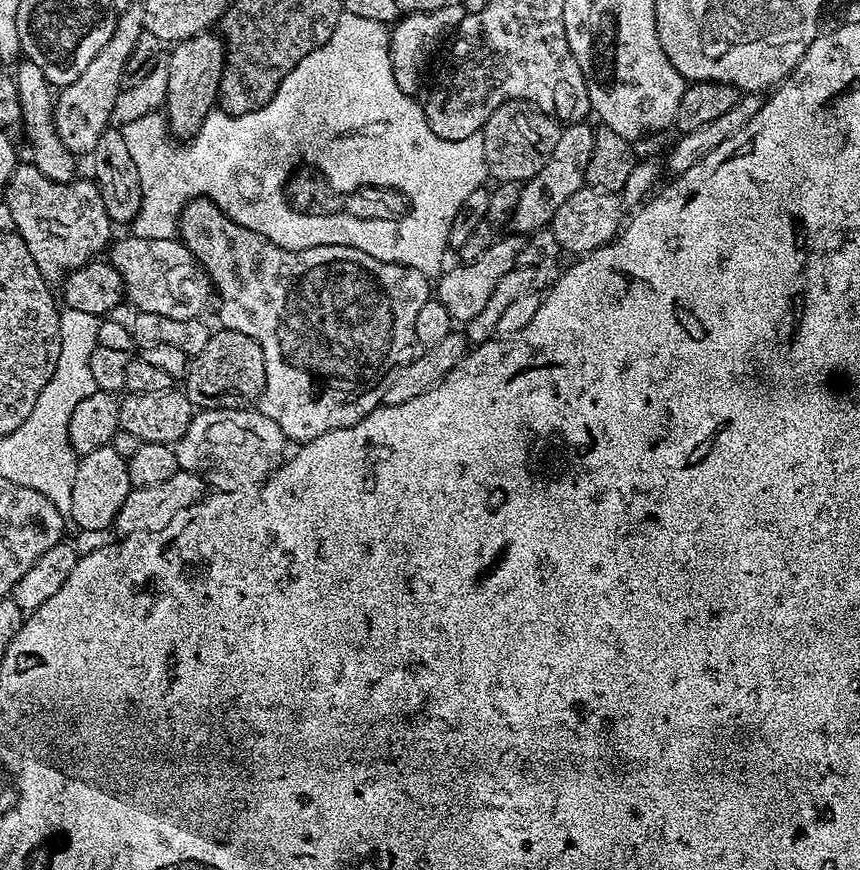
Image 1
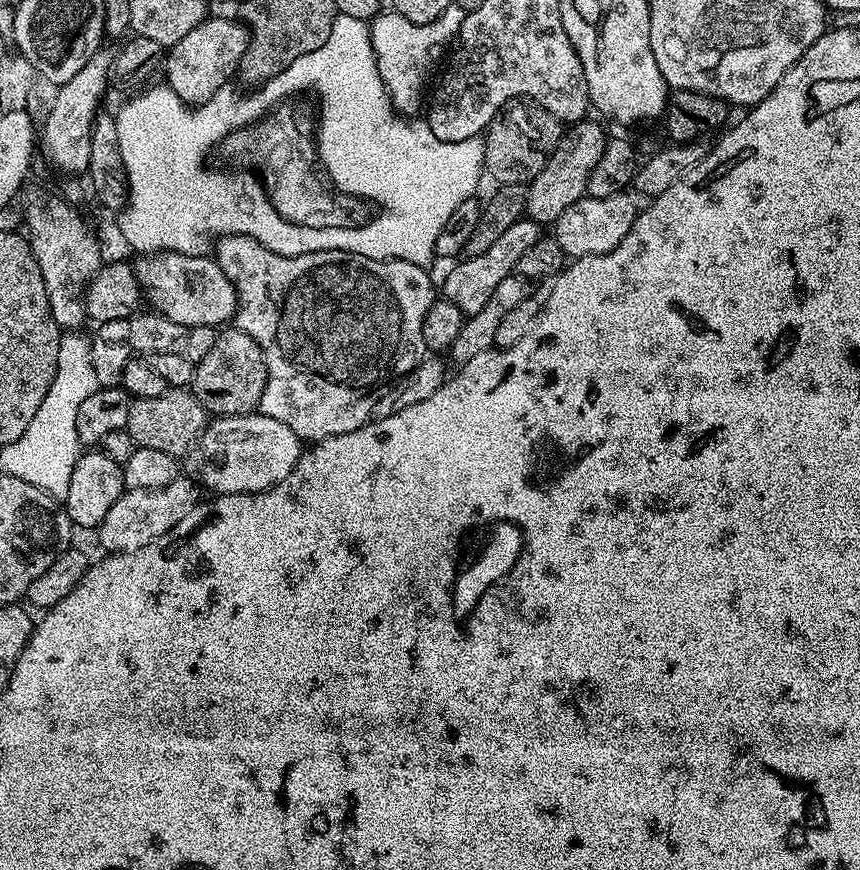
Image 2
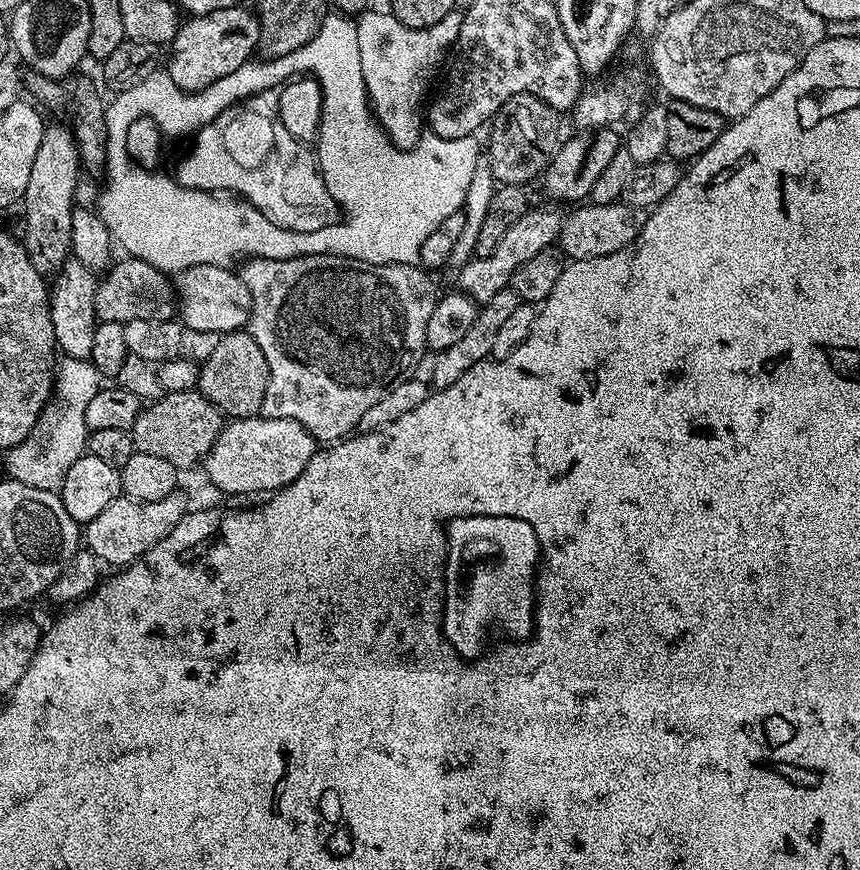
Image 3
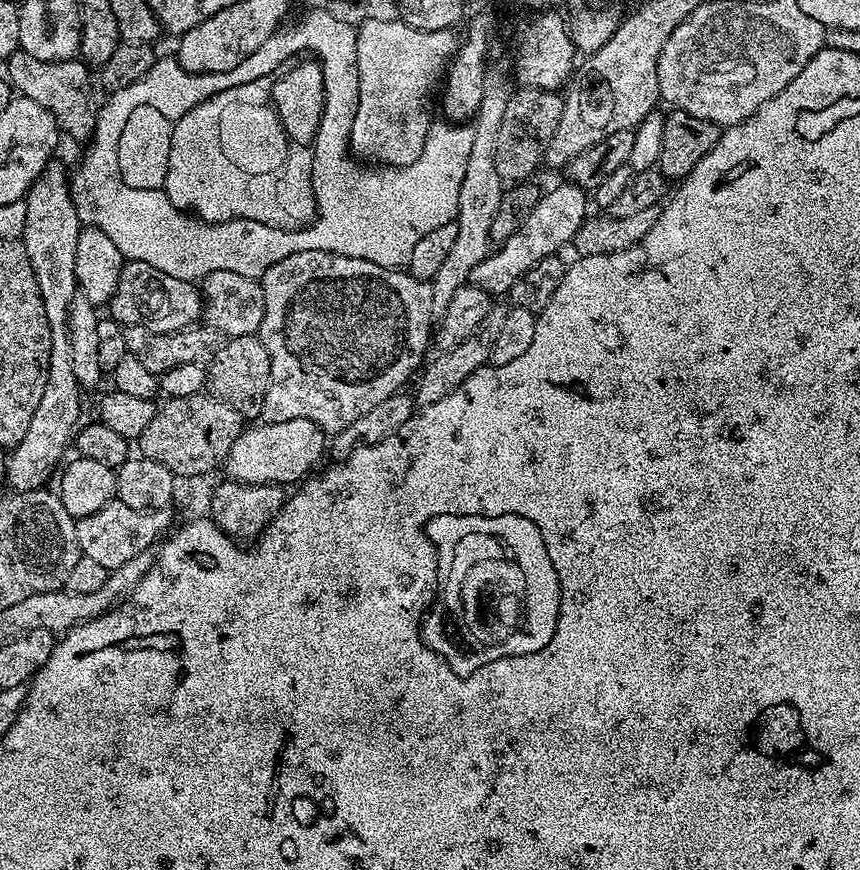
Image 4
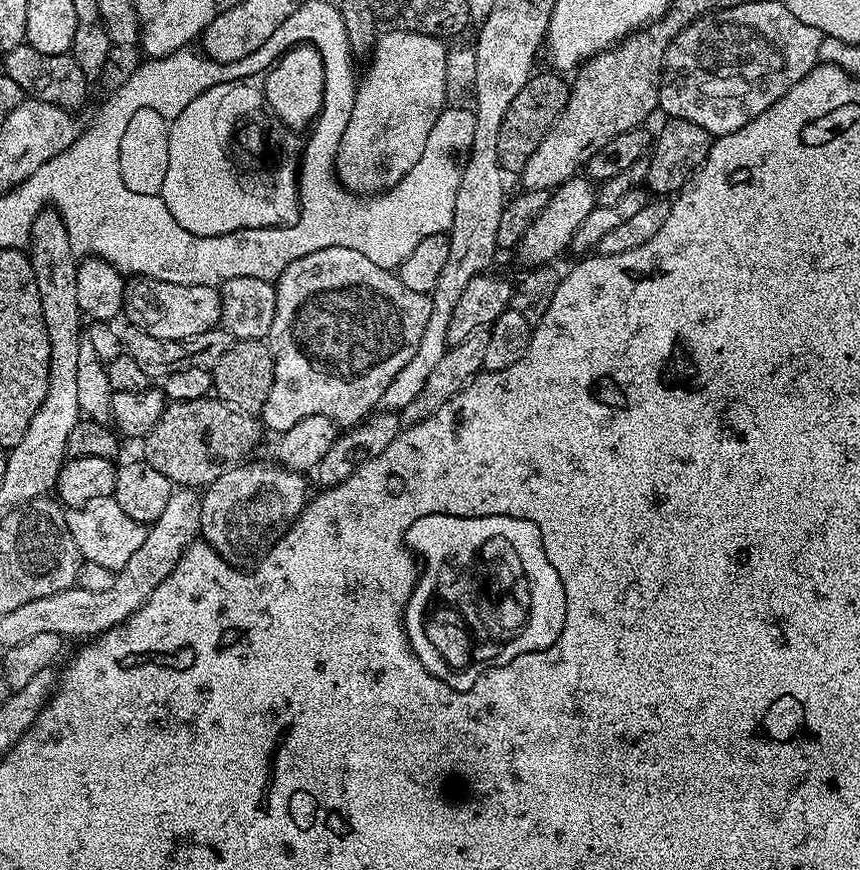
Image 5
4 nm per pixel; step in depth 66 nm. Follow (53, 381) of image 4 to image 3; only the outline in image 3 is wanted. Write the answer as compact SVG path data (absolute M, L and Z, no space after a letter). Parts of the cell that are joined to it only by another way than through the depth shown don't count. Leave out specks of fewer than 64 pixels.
M49 123L44 129L44 137L38 146L38 154L34 158L34 166L30 166L30 178L26 182L26 190L22 197L24 204L24 236L22 243L28 249L30 262L34 262L34 270L48 278L59 273L69 259L72 251L71 242L71 212L77 203L77 191L82 177L80 151L76 148L76 139L72 137L71 127Z

